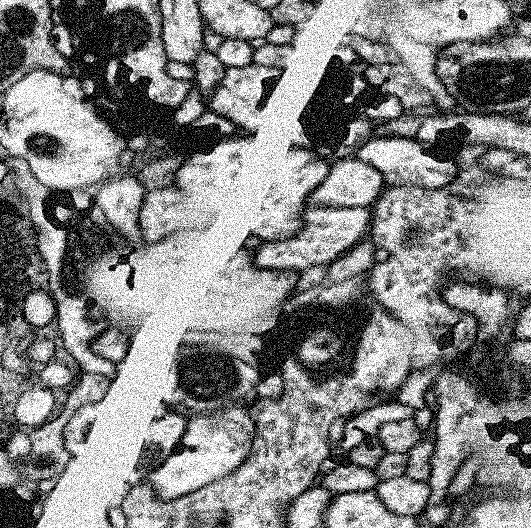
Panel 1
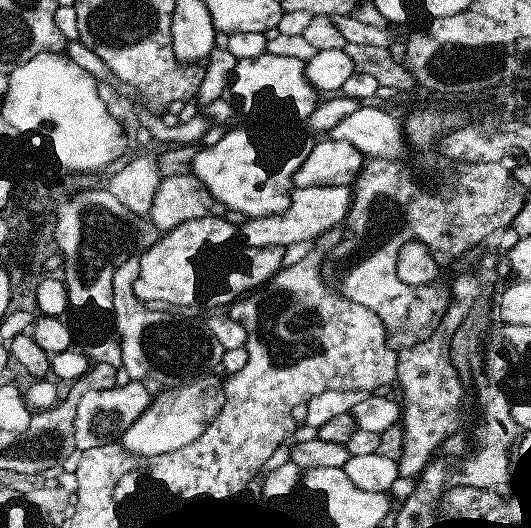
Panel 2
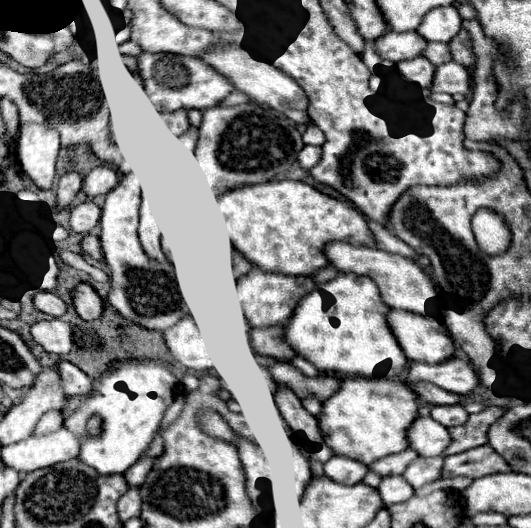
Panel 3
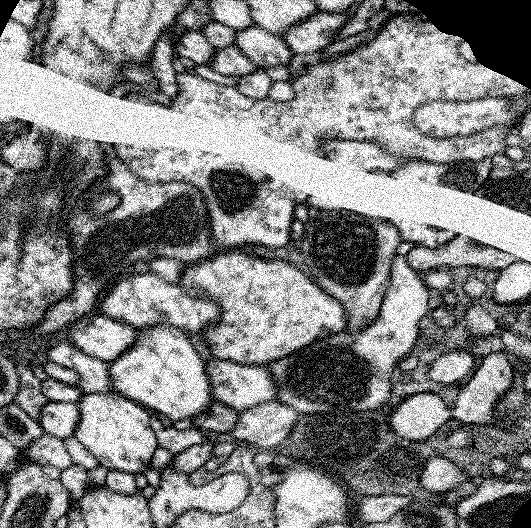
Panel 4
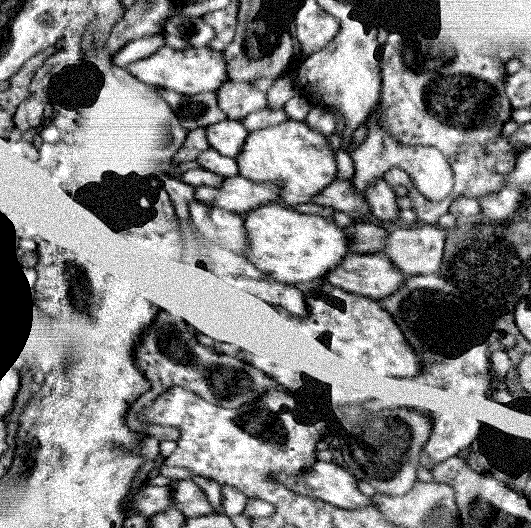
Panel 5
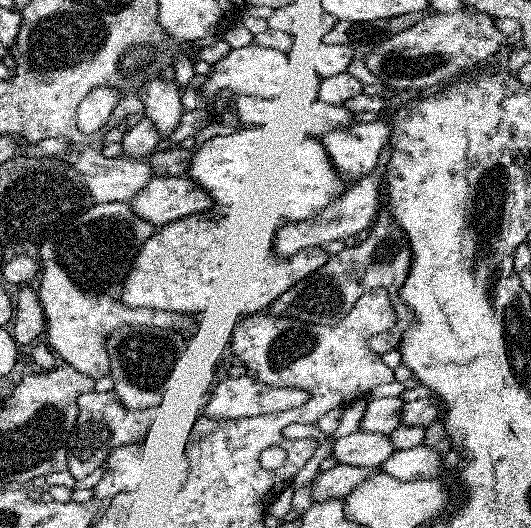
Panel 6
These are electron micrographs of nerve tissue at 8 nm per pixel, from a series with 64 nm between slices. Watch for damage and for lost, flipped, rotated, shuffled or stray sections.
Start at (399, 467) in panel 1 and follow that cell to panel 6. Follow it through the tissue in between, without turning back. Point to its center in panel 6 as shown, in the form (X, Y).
(404, 437)

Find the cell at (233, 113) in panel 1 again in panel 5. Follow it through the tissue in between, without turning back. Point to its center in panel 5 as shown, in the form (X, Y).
(300, 166)

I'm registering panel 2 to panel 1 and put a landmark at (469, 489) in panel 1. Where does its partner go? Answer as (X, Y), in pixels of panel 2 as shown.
(432, 472)

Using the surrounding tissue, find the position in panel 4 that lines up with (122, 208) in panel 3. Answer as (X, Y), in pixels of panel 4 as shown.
(407, 298)

